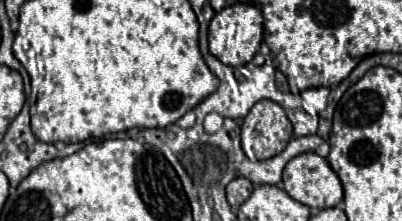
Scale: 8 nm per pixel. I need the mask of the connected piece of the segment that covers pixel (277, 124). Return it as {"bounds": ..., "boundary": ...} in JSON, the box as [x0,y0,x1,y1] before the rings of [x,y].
{"bounds":[242,101,292,161],"boundary":[[[274,101],[256,103],[242,121],[242,150],[251,161],[266,160],[288,145],[292,123]]]}

